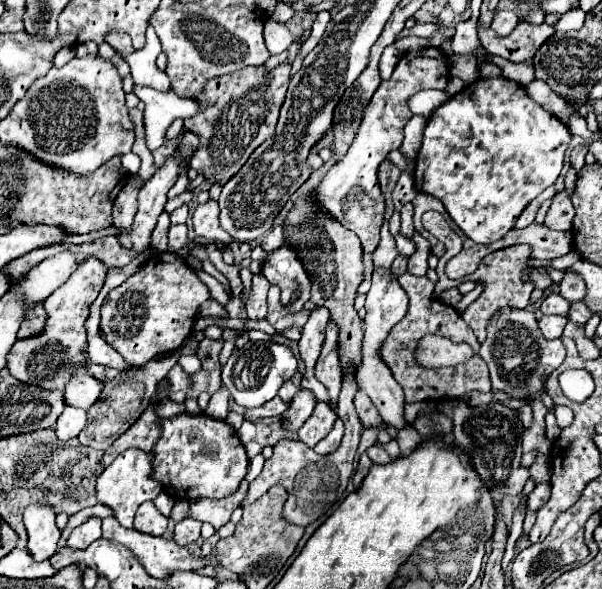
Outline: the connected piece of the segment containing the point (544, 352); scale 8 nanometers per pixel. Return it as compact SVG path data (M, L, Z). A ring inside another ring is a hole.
M503 307L493 313L487 323L487 341L481 343L479 355L489 367L493 389L503 389L513 397L523 397L527 393L543 389L545 377L563 363L565 349L561 339L549 341L543 337L531 309Z

